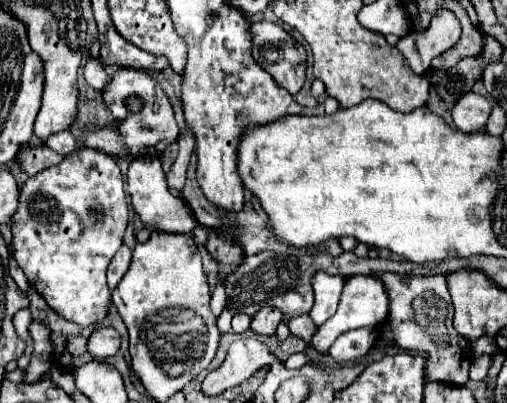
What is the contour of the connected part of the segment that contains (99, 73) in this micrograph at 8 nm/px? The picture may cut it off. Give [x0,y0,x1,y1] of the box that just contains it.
[83,54,109,92]

